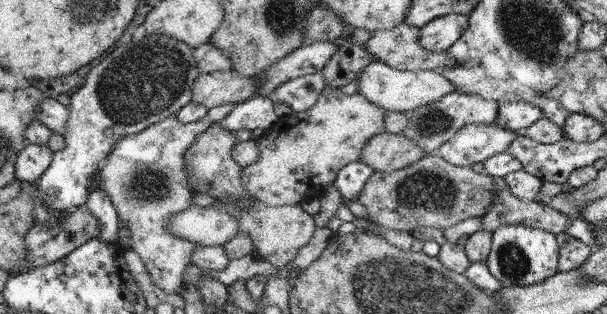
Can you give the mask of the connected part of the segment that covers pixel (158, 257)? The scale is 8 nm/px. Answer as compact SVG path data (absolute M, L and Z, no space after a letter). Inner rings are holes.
M176 115L170 116L138 134L118 140L104 167L96 172L100 186L106 190L116 210L120 226L127 226L130 232L129 250L139 255L156 288L168 295L180 295L186 288L186 268L191 265L190 256L196 248L200 248L200 244L174 236L169 222L173 216L192 206L191 196L196 195L196 190L186 172L184 156L198 135L207 129L206 118L184 123Z

